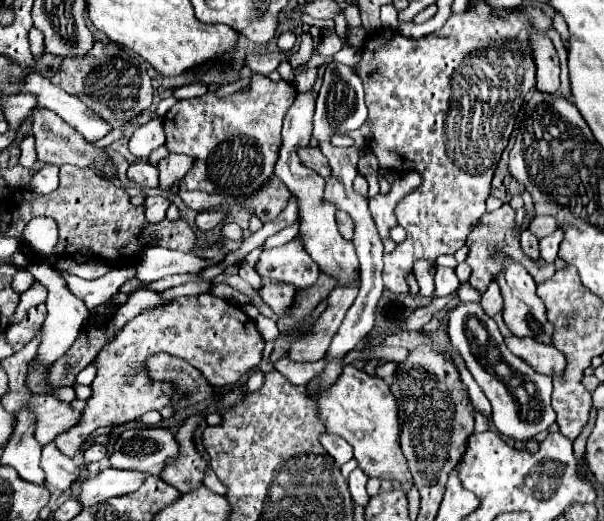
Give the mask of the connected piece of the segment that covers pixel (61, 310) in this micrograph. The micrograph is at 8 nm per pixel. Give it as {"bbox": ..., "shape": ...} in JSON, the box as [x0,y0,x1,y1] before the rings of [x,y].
{"bbox":[27,262,89,394],"shape":[[[31,262],[29,272],[47,286],[49,296],[47,296],[47,318],[43,322],[43,338],[41,338],[41,346],[39,346],[39,354],[35,356],[33,366],[27,370],[27,388],[35,394],[47,394],[51,392],[51,388],[47,386],[47,366],[51,362],[55,362],[59,356],[63,356],[63,352],[67,352],[67,348],[75,342],[79,330],[83,328],[85,320],[89,320],[89,310],[85,310],[85,302],[79,300],[77,296],[73,296],[65,284],[65,280],[61,276],[57,276],[47,264],[43,262]]]}

